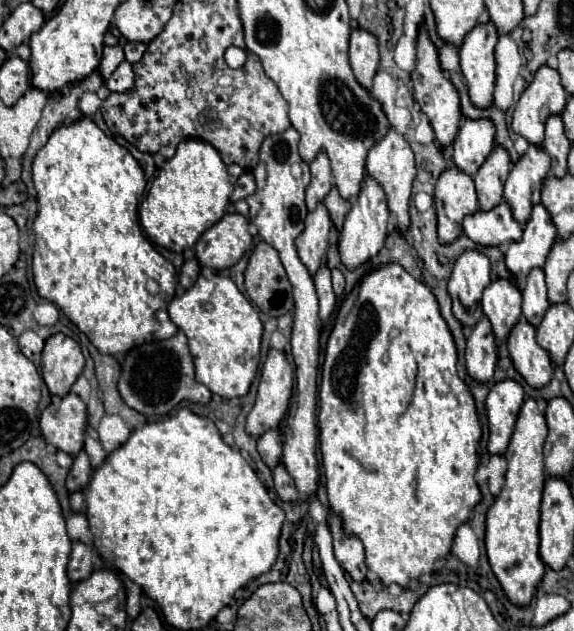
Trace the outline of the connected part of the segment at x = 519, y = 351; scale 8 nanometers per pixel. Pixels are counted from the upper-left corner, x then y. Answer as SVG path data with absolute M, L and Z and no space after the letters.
M521 318L513 326L507 340L507 348L515 368L527 380L527 384L531 384L533 388L541 388L549 384L553 374L551 356L545 348L537 344L535 328L525 318Z

